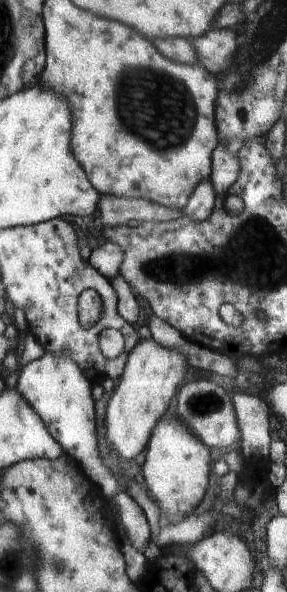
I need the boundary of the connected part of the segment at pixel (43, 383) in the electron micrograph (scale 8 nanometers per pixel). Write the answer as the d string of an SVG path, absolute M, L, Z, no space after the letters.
M45 351L39 359L28 363L20 372L18 389L22 396L32 404L32 408L46 421L46 426L57 437L60 444L70 456L78 458L82 466L96 482L102 484L106 490L106 496L112 503L114 494L118 494L122 489L117 474L112 468L106 466L100 454L100 440L98 440L98 430L96 430L96 400L94 400L93 380L88 378L84 368L68 356L58 356Z

